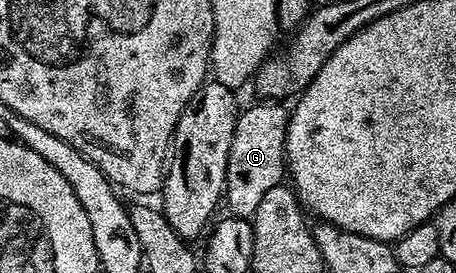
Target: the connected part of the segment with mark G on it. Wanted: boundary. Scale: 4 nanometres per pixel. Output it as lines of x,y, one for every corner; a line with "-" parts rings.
257,101
254,107
249,107
240,112
237,116
237,124
233,130
231,137
231,145
229,146
229,156
227,157
227,173
225,174
225,189
223,192
224,206
229,206
228,214
238,219
249,219
255,213
255,209
259,209
259,201
263,201
263,197
267,193
267,189
278,186
283,179
283,136
285,133
285,124
287,122
287,107
281,101

